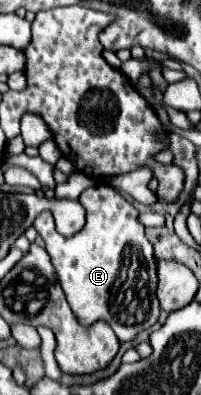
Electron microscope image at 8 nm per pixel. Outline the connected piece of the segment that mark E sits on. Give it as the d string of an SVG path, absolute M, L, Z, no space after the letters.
M109 184L91 186L81 194L81 204L87 210L85 226L71 238L61 236L56 230L53 214L43 211L33 222L37 232L45 240L45 250L51 256L55 272L65 290L67 302L81 324L89 326L97 320L105 320L121 342L135 338L141 330L153 326L159 318L159 300L155 296L157 290L157 258L151 242L145 236L145 226L139 222L139 210L127 202L121 192L117 192Z

